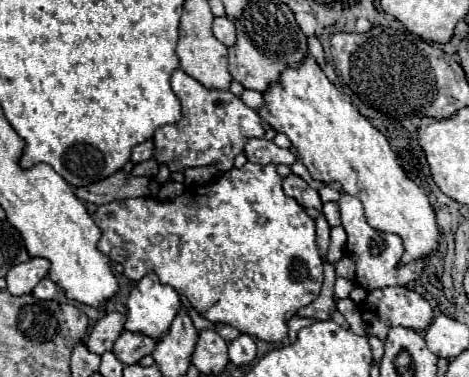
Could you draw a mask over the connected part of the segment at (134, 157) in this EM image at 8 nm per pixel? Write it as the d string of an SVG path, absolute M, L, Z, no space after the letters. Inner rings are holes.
M147 139L145 143L141 143L141 145L137 145L137 147L133 149L133 153L131 153L131 161L133 161L133 163L147 161L147 159L153 157L153 151L155 151L155 143L153 143L153 139Z

